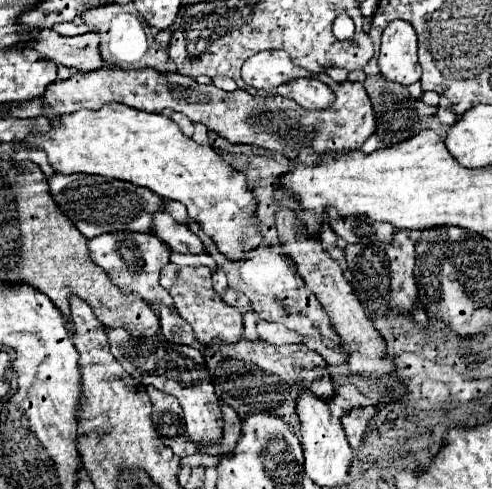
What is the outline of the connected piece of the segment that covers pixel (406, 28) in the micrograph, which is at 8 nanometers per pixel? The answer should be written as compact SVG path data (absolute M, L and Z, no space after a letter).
M391 21L381 39L379 53L381 75L389 81L411 85L419 81L421 67L417 61L417 33L411 23Z

